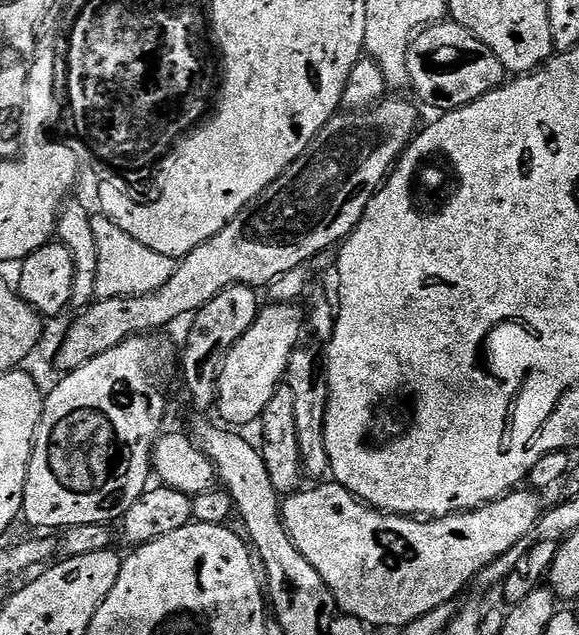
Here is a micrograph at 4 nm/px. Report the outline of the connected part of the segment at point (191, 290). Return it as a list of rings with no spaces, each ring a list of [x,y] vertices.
[[[387,97],[381,103],[370,108],[369,111],[361,113],[339,113],[330,119],[325,125],[324,129],[320,129],[317,137],[310,142],[310,147],[304,154],[302,154],[291,167],[285,171],[282,176],[276,181],[272,181],[268,185],[268,189],[264,189],[254,199],[250,206],[237,215],[232,222],[224,225],[224,229],[220,229],[220,233],[216,233],[216,237],[212,237],[208,241],[204,241],[204,245],[200,245],[196,249],[192,249],[192,253],[188,253],[177,264],[172,277],[161,287],[147,295],[121,295],[120,297],[112,297],[111,299],[98,299],[94,304],[87,309],[83,315],[78,315],[74,319],[74,324],[66,331],[66,340],[62,343],[62,348],[58,351],[58,363],[63,368],[63,372],[69,373],[77,369],[80,365],[84,365],[88,361],[92,361],[92,357],[100,357],[100,353],[108,353],[108,349],[112,349],[116,345],[120,345],[125,339],[130,338],[132,335],[145,335],[147,333],[158,333],[166,327],[169,323],[174,323],[177,319],[182,319],[193,316],[195,312],[201,310],[202,307],[208,305],[213,298],[224,290],[242,284],[245,287],[253,289],[265,288],[267,285],[272,284],[275,279],[278,279],[282,274],[289,270],[296,269],[302,264],[309,264],[322,251],[329,251],[337,248],[339,244],[345,241],[349,235],[354,232],[356,225],[360,221],[360,217],[364,217],[364,209],[368,209],[368,201],[372,201],[372,197],[377,191],[382,188],[382,184],[386,182],[387,175],[394,170],[397,162],[402,157],[402,152],[406,150],[406,144],[414,138],[416,132],[419,130],[420,122],[418,123],[418,107],[417,102],[409,103],[406,99],[393,99]]]

